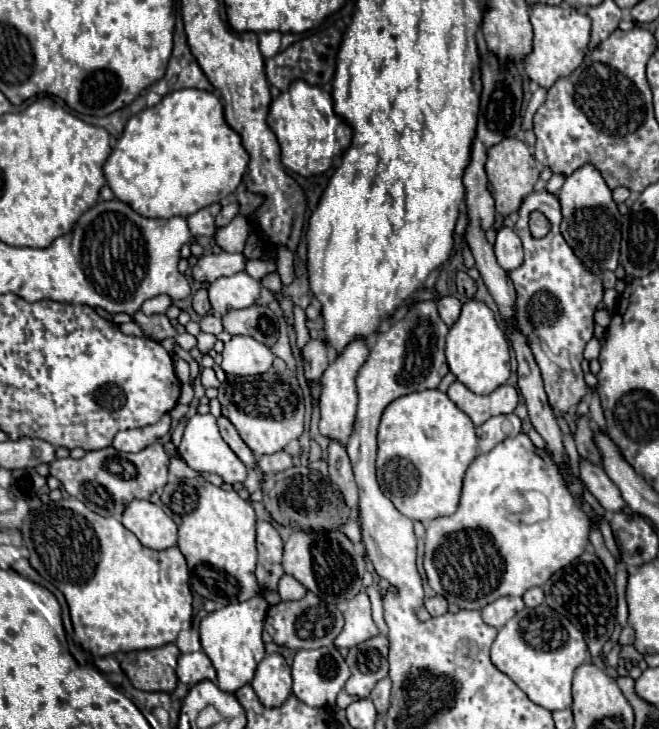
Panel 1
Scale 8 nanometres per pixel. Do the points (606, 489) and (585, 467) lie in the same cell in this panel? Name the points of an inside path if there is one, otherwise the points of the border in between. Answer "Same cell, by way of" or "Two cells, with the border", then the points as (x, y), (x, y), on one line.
Same cell, by way of (600, 474)

